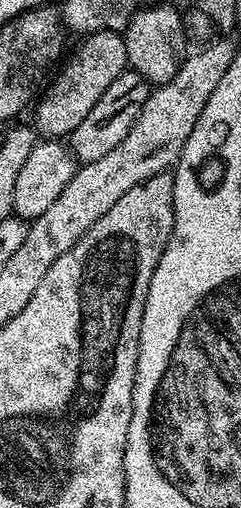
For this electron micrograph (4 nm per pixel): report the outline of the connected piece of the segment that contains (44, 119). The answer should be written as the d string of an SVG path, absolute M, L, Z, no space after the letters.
M116 30L86 35L71 58L58 69L59 74L46 85L46 92L36 103L34 129L46 139L57 140L68 137L83 122L91 108L99 102L100 96L125 72L126 42L124 35Z

